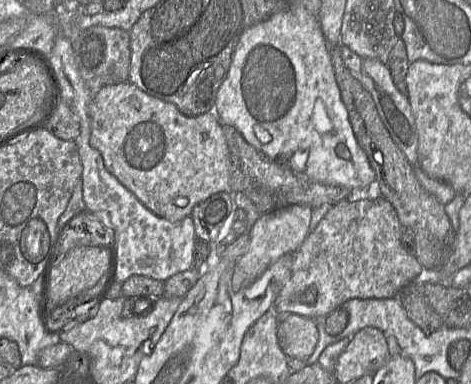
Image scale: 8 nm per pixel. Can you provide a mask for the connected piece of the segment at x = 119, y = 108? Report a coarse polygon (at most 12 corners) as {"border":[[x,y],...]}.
{"border":[[128,81],[93,91],[90,145],[155,215],[230,191],[214,113]]}

